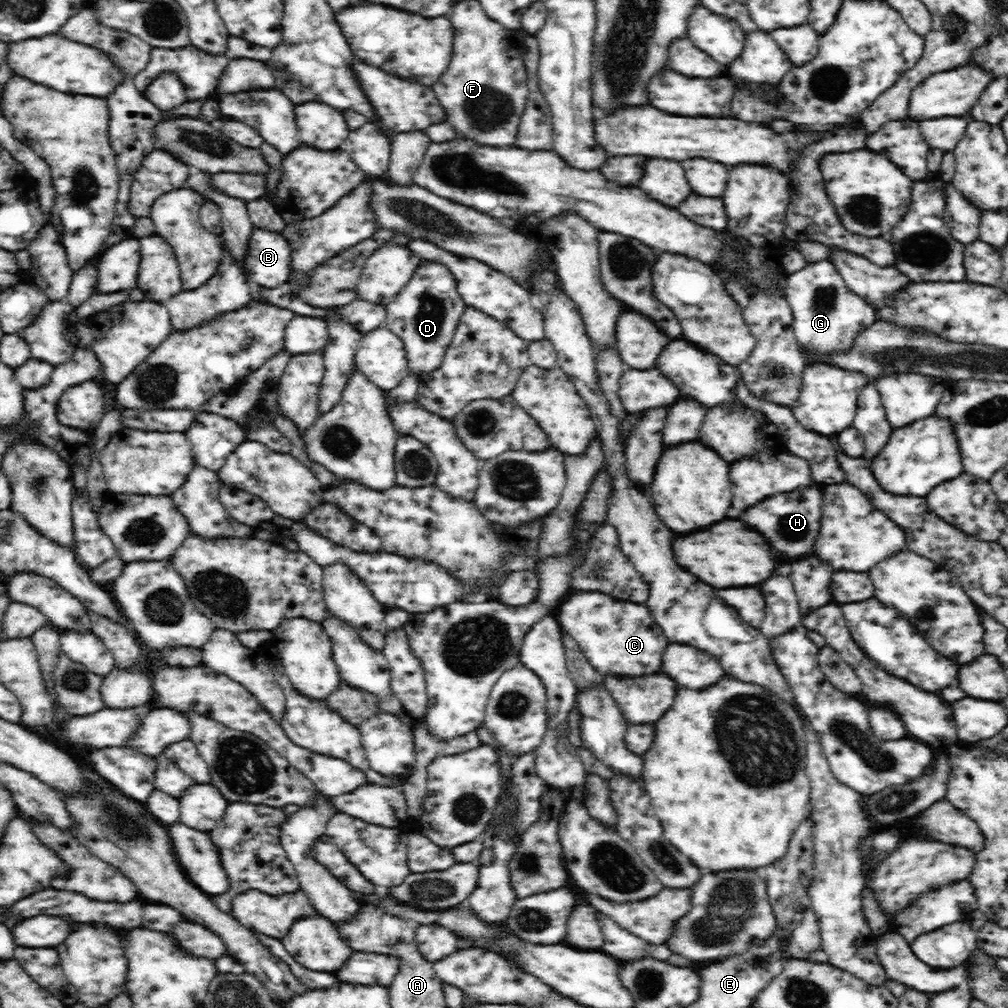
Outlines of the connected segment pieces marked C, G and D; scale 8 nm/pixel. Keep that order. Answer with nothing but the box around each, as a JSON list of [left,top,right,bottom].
[[558,590,669,678],[784,263,876,355],[385,261,466,378]]

